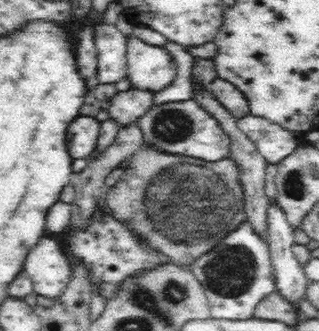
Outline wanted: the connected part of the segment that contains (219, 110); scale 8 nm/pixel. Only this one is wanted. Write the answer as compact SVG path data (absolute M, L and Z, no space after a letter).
M194 87L194 96L192 99L201 104L207 112L210 112L219 121L221 128L230 136L230 155L228 158L233 159L238 166L240 183L244 188L244 211L246 212L246 220L251 223L251 227L253 227L257 236L265 240L265 243L268 244L268 206L270 205L270 201L265 193L265 167L268 162L264 159L264 156L261 156L254 142L238 127L236 123L237 119L214 98L210 91L200 92L200 90L195 90Z

